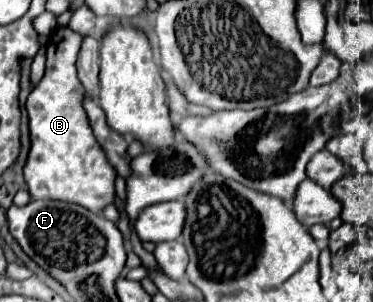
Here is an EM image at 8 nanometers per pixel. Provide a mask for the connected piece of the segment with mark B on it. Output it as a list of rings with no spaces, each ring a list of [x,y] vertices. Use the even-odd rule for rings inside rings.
[[[57,28],[49,40],[47,40],[47,68],[45,76],[41,78],[41,84],[37,84],[29,98],[27,98],[27,114],[29,114],[29,138],[31,138],[31,150],[27,156],[27,162],[23,166],[23,178],[27,184],[27,190],[33,200],[49,198],[49,200],[63,200],[63,202],[75,202],[85,206],[91,212],[99,212],[105,206],[113,204],[115,198],[115,170],[111,170],[111,164],[107,158],[103,158],[103,150],[95,146],[95,138],[91,134],[91,126],[87,122],[87,116],[83,114],[83,84],[77,78],[77,52],[81,48],[83,36],[73,32],[71,28]]]

